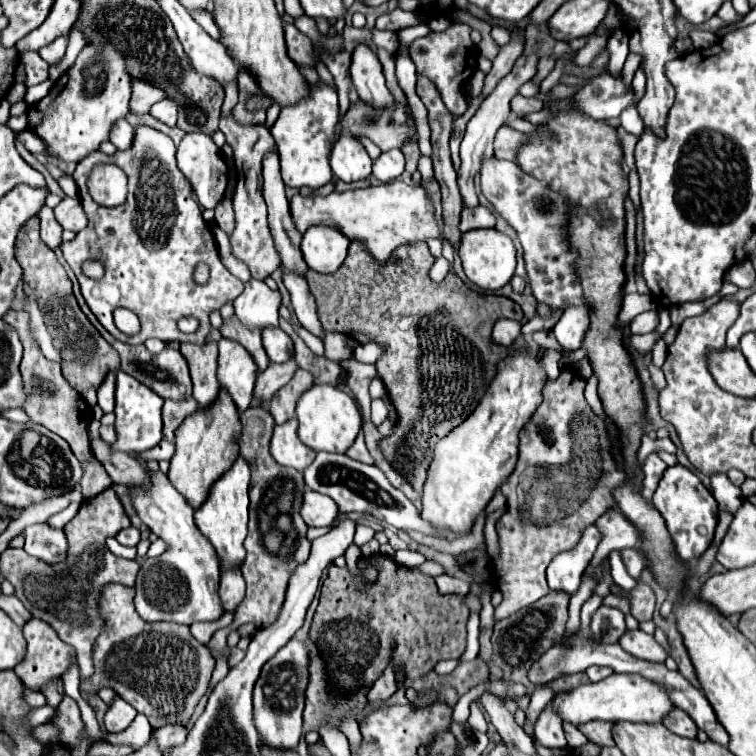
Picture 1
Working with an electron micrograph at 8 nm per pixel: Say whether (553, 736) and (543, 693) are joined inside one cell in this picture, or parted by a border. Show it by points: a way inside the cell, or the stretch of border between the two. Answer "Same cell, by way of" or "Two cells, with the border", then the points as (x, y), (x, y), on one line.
Two cells, with the border (533, 737), (534, 726), (535, 723), (538, 721), (539, 715), (546, 709), (546, 706), (549, 703), (552, 703)

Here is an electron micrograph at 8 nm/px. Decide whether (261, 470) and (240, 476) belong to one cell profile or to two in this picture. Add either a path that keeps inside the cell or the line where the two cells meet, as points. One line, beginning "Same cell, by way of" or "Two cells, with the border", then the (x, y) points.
Two cells, with the border (239, 455), (244, 458), (251, 470), (248, 535), (244, 542), (247, 552), (246, 556)

